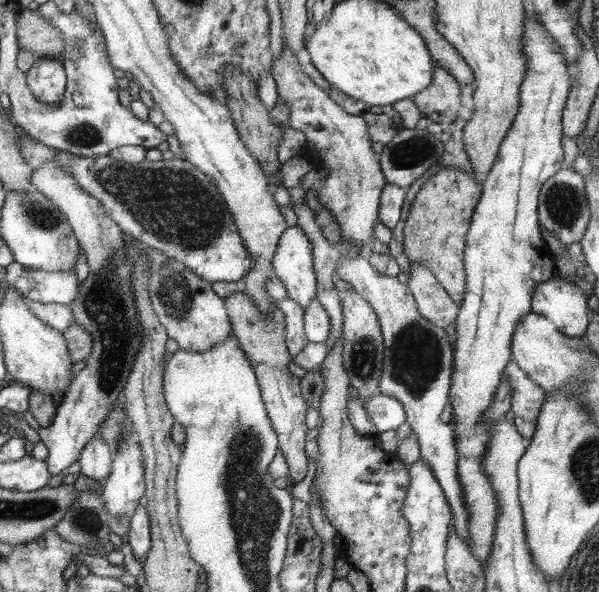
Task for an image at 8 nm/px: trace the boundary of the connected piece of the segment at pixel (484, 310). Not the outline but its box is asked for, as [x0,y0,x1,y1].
[451,18,570,567]

